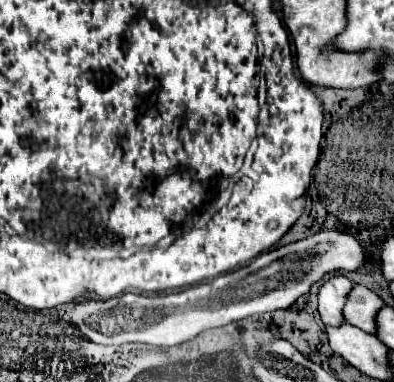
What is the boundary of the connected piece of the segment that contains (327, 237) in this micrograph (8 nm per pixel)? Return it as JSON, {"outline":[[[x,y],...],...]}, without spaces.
{"outline":[[[326,229],[310,235],[302,241],[278,247],[262,253],[252,263],[234,269],[226,275],[212,279],[212,283],[200,283],[180,293],[144,297],[124,293],[108,301],[86,299],[72,311],[72,321],[86,339],[100,345],[122,343],[148,343],[148,345],[180,345],[194,339],[198,333],[214,327],[224,327],[234,321],[258,313],[270,313],[292,307],[310,287],[324,275],[358,271],[370,259],[360,241],[344,231]]]}

